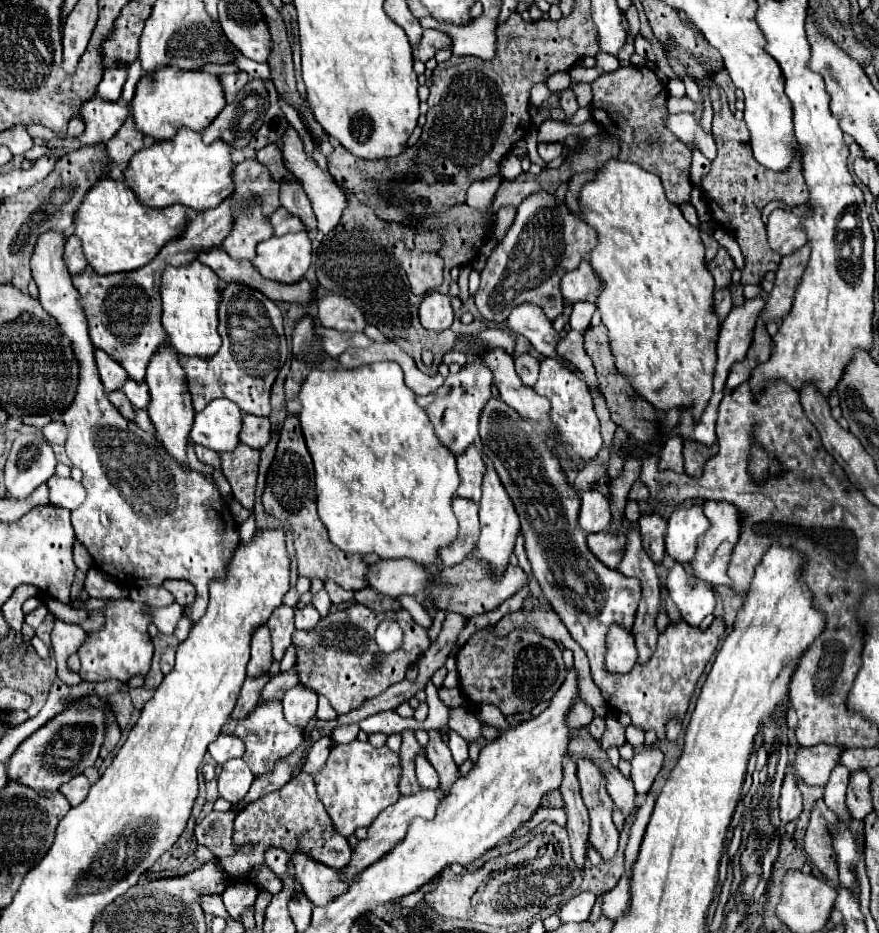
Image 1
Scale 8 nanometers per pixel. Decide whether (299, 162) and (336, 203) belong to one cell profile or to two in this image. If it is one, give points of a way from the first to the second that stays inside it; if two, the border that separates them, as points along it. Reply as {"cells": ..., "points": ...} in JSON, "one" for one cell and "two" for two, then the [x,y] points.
{"cells":"one","points":[[313,186]]}

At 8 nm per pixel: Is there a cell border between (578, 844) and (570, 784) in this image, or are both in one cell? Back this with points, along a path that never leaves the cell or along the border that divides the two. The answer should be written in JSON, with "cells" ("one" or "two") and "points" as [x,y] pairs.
{"cells":"one","points":[[565,790]]}

